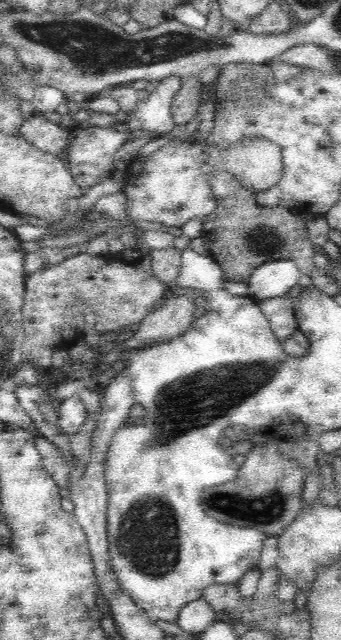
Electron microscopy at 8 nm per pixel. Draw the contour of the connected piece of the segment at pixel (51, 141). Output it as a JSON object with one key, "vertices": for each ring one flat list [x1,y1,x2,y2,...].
{"vertices":[[34,114,34,116,26,116,22,128,20,128,20,136,24,136,32,146,44,150,44,152,52,152,52,154,62,154,64,148,70,146,70,138,72,138,72,130,74,128,66,128,64,124,54,124,44,120,44,114]]}

